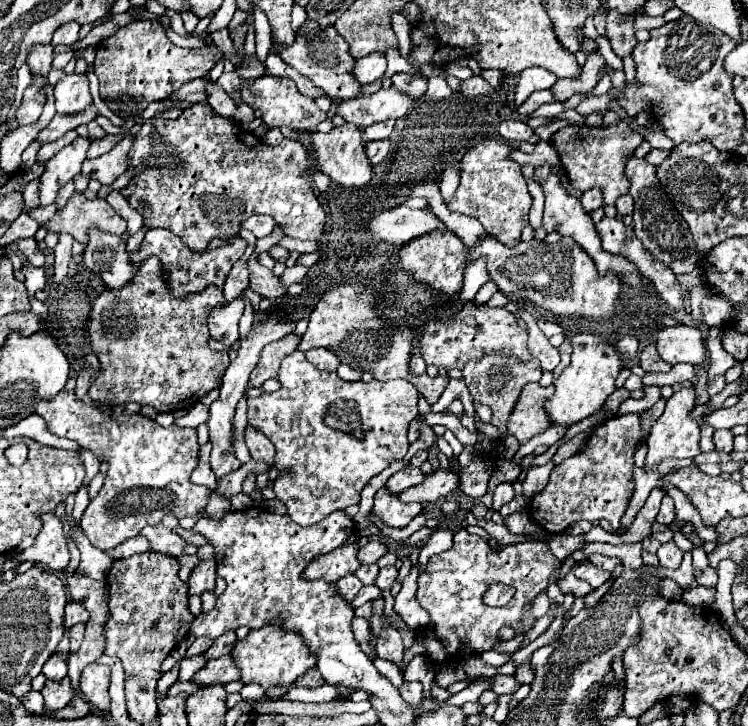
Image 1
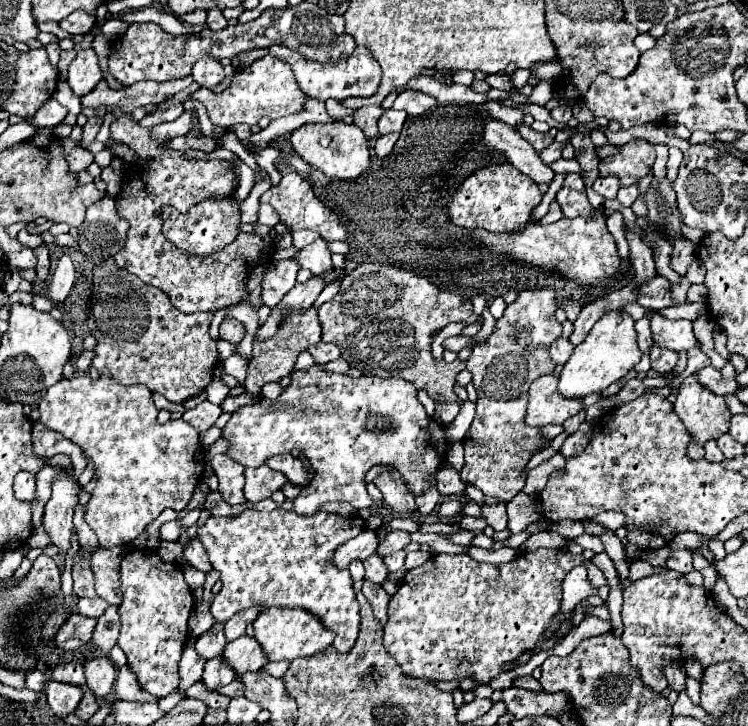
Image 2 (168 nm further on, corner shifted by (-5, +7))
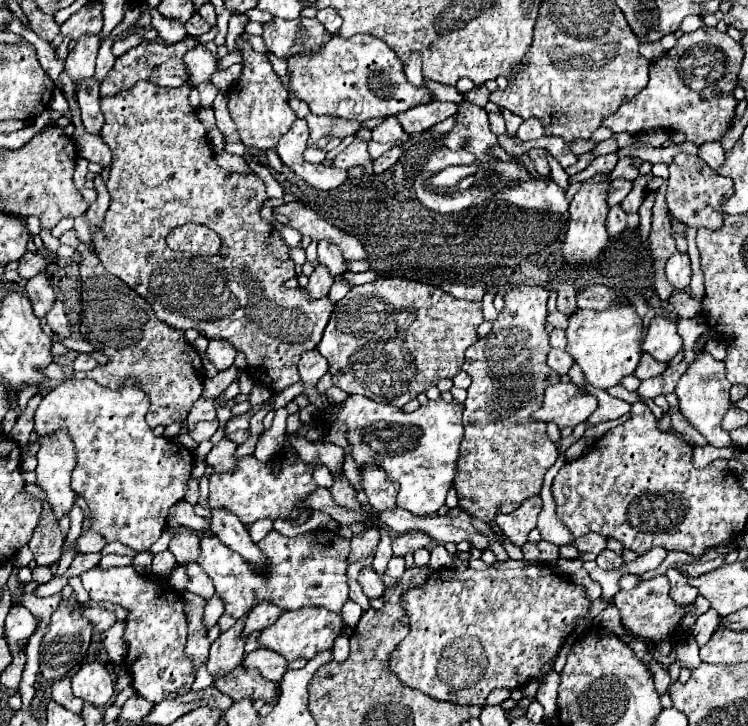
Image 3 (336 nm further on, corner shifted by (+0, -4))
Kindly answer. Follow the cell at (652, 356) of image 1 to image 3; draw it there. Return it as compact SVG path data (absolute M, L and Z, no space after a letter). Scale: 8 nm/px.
M642 354L642 360L640 360L640 364L636 366L634 374L636 374L640 380L646 380L646 378L660 376L664 370L666 370L666 364L660 364L660 362L652 360L652 356L648 356L648 354Z

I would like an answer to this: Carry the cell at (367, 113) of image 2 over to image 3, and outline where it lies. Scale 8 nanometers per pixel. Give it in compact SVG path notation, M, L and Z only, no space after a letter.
M354 140L352 144L346 146L344 152L340 152L336 158L334 158L334 166L338 168L352 168L352 166L366 166L366 174L372 174L372 160L370 160L370 154L368 154L368 142L364 140Z

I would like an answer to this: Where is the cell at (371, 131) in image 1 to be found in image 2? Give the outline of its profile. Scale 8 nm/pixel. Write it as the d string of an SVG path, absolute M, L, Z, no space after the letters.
M395 109L385 111L379 117L379 135L387 135L387 133L393 133L393 131L401 131L405 119L407 119L407 113L401 113L401 111L395 111Z

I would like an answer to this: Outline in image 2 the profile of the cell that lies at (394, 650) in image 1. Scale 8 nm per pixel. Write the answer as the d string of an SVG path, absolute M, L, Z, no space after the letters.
M365 579L363 581L363 595L371 603L375 617L381 623L385 623L385 619L387 619L387 603L389 603L389 595L385 593L385 589L381 585L375 585L375 583Z

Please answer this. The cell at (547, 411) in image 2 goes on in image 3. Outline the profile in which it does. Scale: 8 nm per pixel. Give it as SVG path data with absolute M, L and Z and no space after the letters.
M558 382L554 386L548 386L544 392L542 406L532 414L532 420L536 422L554 422L558 428L574 428L576 424L584 422L598 406L598 400L584 392L578 394L576 384Z

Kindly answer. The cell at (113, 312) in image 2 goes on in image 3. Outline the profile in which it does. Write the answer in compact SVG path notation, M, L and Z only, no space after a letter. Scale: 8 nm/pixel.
M68 230L60 236L62 244L70 244L80 250L80 334L88 340L96 352L102 352L108 362L98 364L86 376L102 386L120 390L126 378L136 378L136 386L150 398L150 412L146 422L150 428L168 426L180 422L190 412L192 404L202 394L202 360L192 344L184 338L184 330L172 328L156 318L152 306L136 294L128 284L108 274L94 252L78 242L76 232Z

